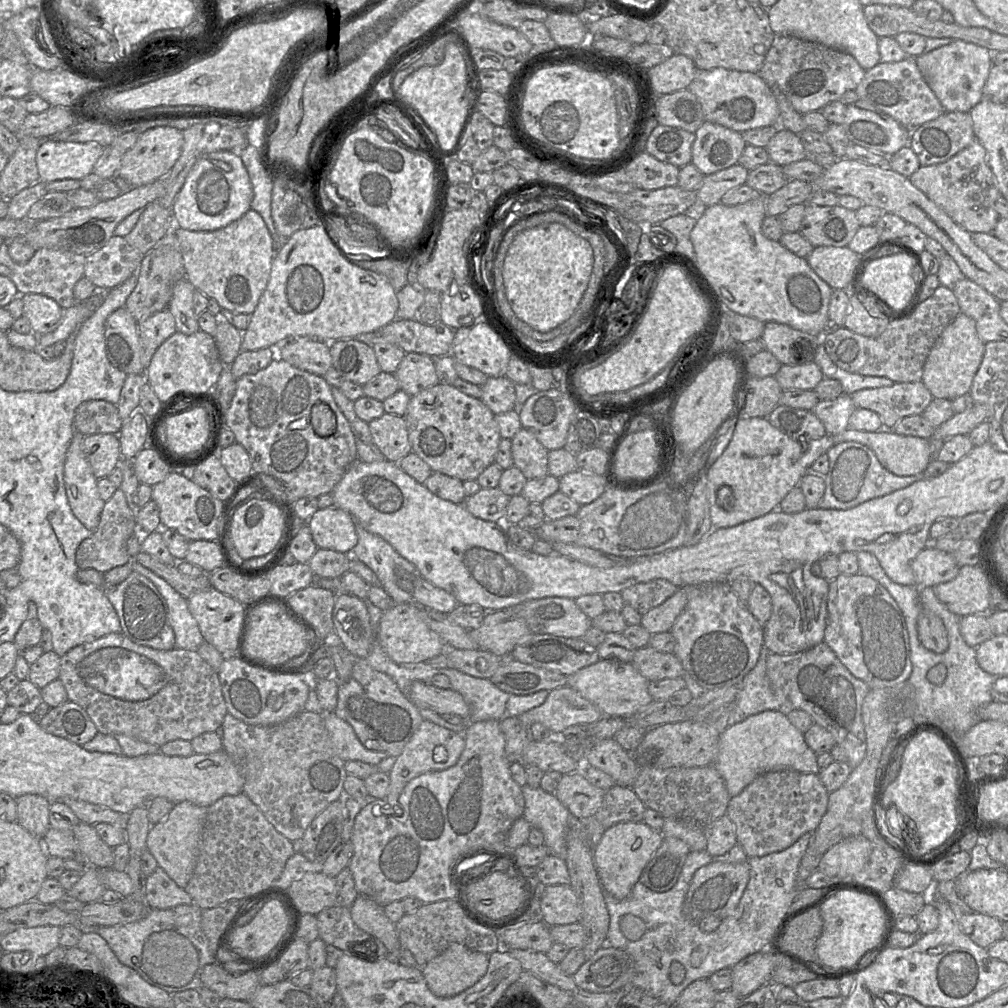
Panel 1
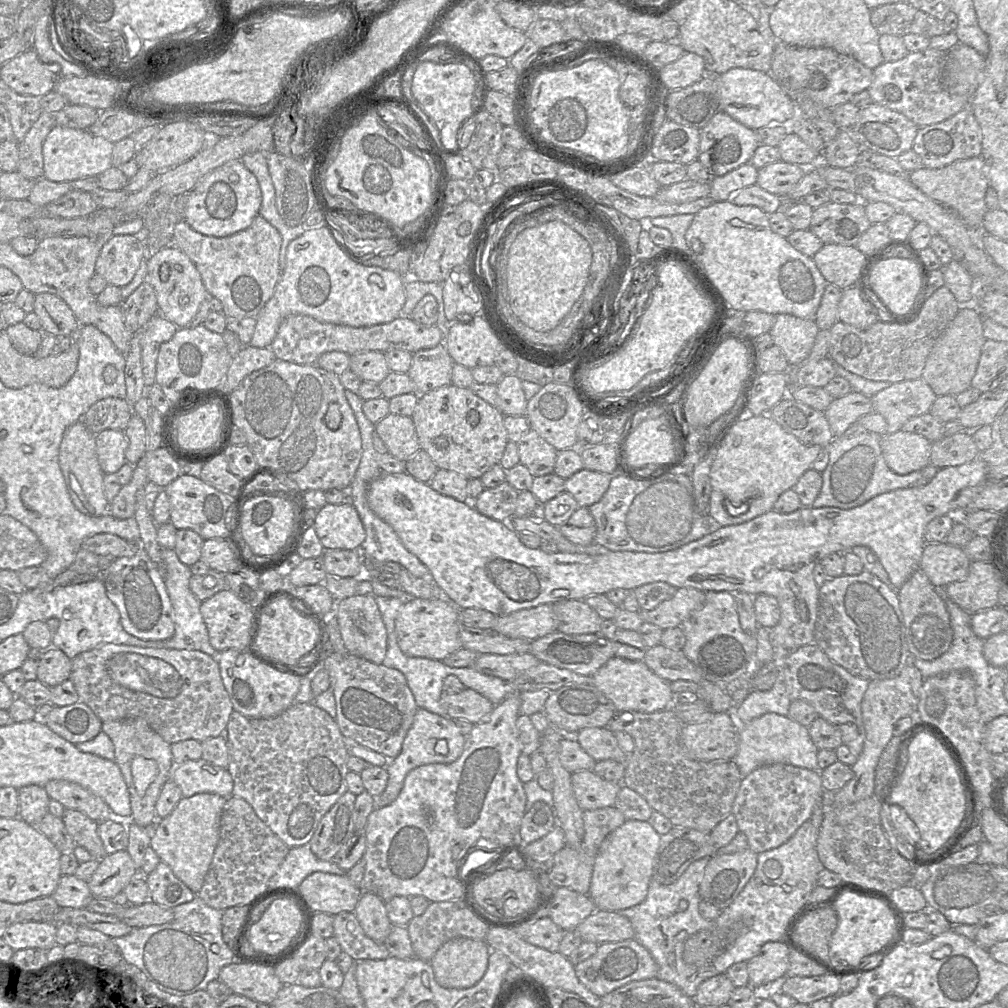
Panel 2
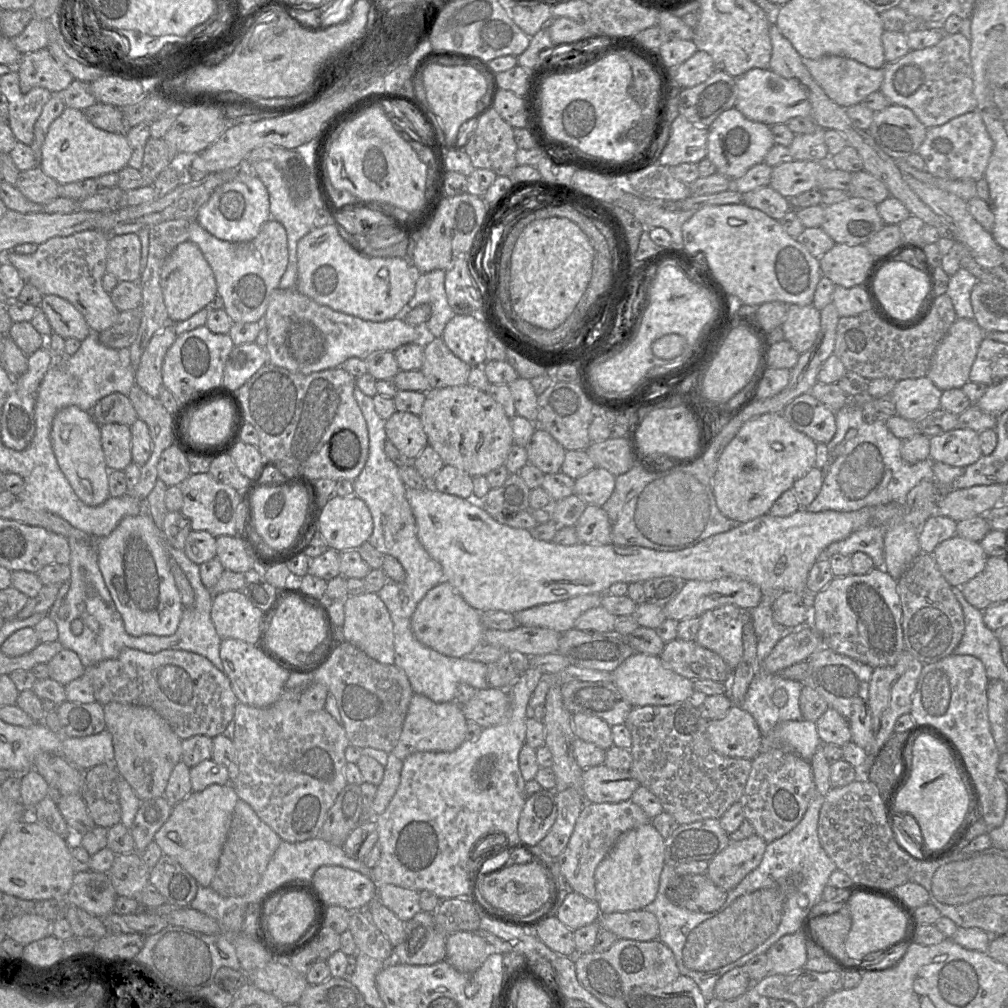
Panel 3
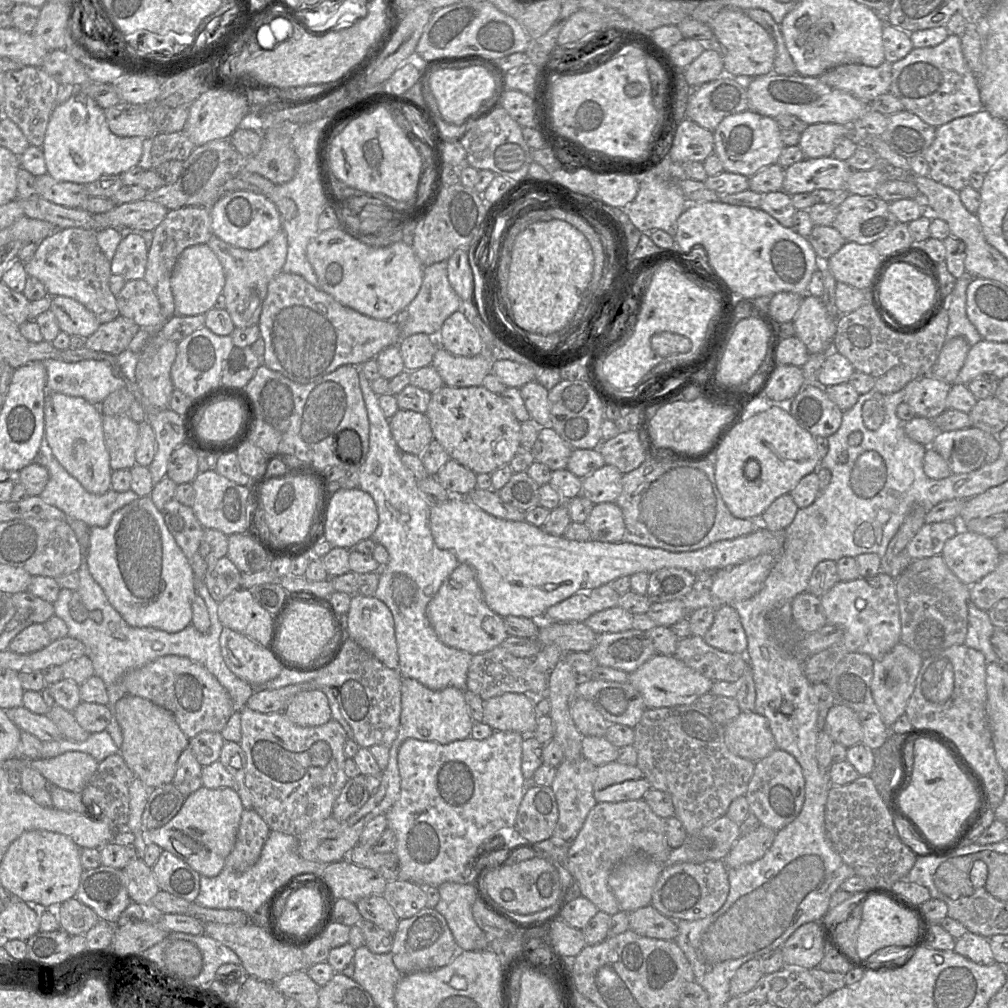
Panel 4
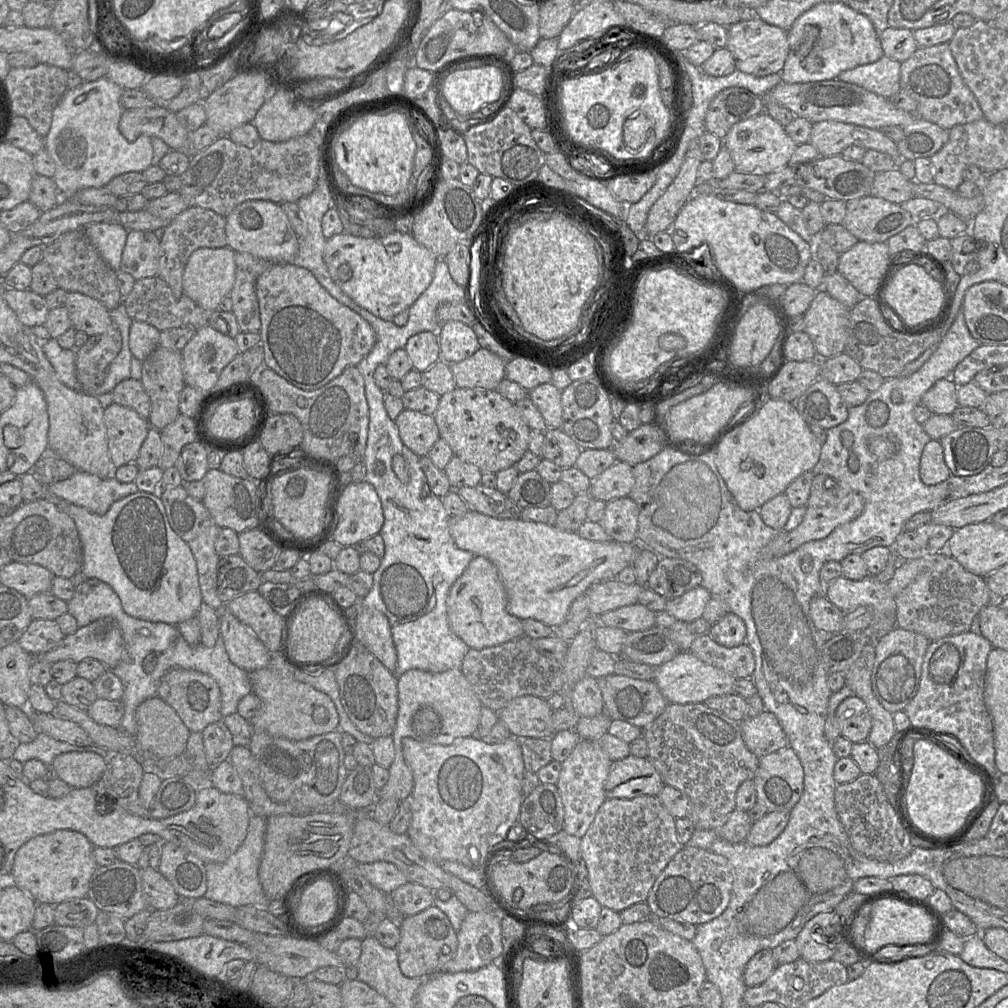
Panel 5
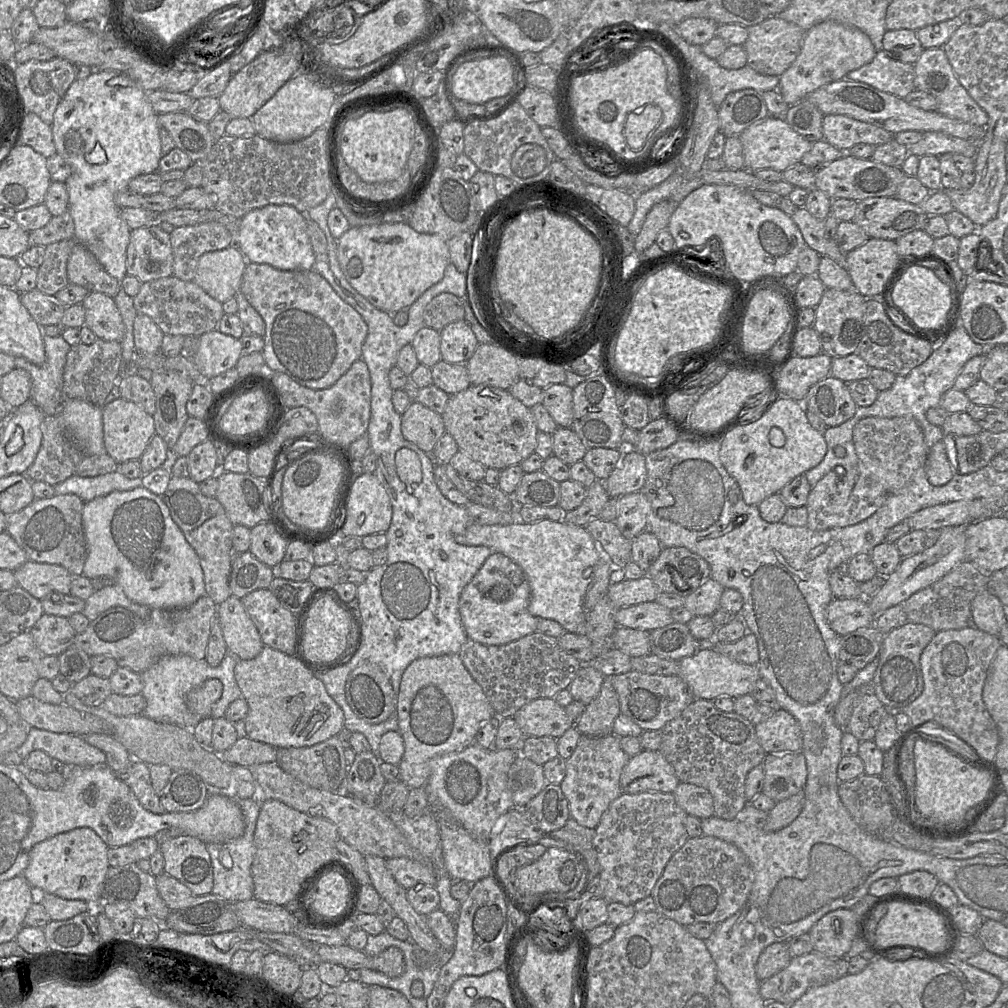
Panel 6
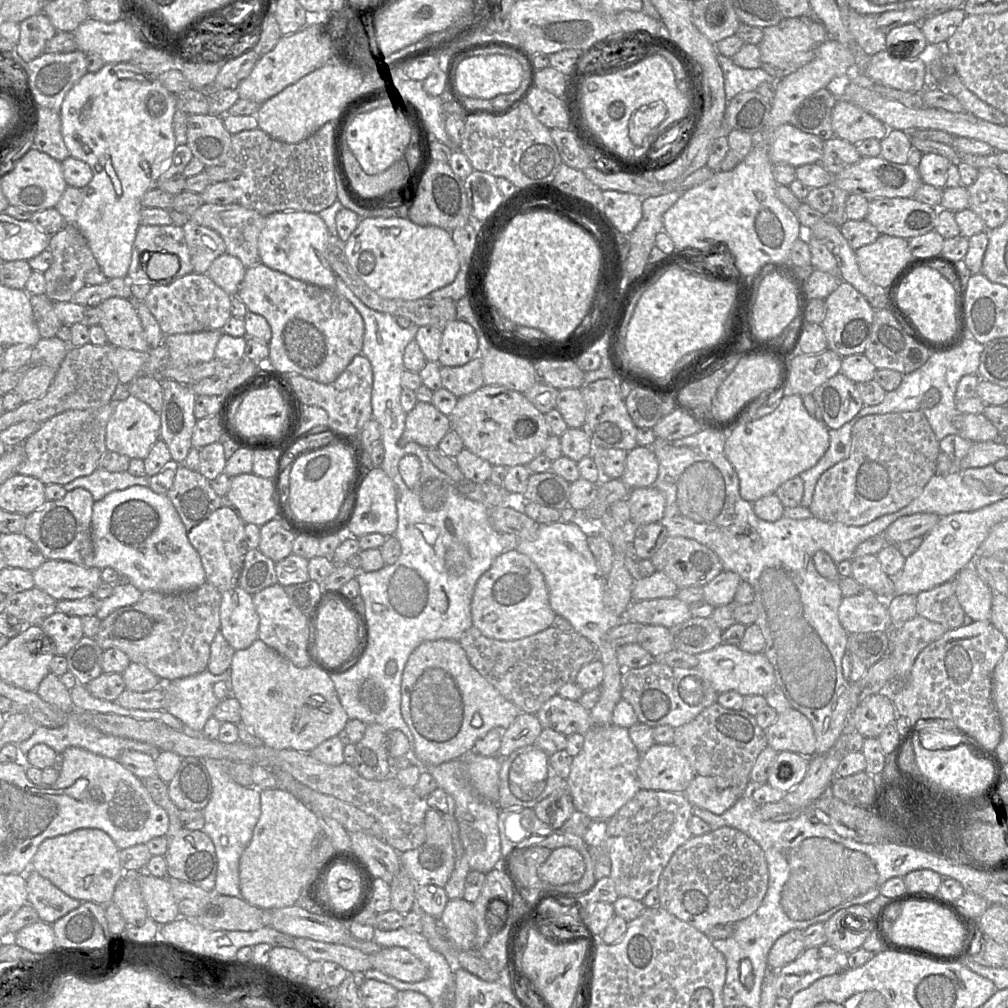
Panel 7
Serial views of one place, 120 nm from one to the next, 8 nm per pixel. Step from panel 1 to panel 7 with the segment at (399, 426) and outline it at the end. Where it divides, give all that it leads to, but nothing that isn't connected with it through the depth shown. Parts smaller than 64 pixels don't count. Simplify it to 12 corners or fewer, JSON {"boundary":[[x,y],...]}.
{"boundary":[[418,401],[406,414],[399,445],[437,447],[449,430],[448,416]]}

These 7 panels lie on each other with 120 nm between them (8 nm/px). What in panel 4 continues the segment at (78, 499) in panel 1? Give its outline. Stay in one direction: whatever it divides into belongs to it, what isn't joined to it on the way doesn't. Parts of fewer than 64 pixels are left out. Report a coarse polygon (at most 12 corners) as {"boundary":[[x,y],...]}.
{"boundary":[[47,393],[45,438],[83,488],[111,489],[99,408]]}

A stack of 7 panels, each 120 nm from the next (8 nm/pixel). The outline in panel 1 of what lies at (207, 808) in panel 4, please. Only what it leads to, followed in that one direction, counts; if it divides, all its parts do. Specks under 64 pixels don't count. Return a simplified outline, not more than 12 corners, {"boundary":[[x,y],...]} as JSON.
{"boundary":[[183,801],[152,825],[147,850],[182,889],[207,807]]}

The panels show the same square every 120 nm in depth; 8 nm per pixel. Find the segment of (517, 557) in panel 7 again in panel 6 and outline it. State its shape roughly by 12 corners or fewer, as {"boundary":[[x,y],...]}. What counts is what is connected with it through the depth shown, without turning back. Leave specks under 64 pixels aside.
{"boundary":[[492,553],[460,594],[467,637],[535,632],[522,568]]}

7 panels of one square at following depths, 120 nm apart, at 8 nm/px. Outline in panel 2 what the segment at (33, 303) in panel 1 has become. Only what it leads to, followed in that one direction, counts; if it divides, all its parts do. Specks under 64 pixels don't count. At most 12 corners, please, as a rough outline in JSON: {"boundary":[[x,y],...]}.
{"boundary":[[36,294],[33,312],[45,334],[63,337],[80,327],[53,294]]}

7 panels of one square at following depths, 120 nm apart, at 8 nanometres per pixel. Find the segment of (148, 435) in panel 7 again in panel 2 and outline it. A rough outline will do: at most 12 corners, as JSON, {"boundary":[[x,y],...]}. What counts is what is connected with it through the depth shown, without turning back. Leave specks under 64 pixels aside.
{"boundary":[[124,431],[95,434],[98,463],[115,474],[125,463]]}

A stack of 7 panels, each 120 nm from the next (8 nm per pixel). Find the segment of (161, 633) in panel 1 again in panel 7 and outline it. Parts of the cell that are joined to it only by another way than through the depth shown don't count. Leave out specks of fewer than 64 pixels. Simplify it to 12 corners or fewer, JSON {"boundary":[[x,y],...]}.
{"boundary":[[130,486],[92,507],[93,566],[141,592],[206,582],[166,494]]}

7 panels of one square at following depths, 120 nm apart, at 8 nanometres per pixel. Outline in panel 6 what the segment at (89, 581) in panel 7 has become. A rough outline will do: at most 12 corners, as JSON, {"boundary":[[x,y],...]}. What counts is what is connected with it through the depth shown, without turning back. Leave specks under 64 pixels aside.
{"boundary":[[28,560],[13,573],[39,600],[70,594],[73,575],[61,565]]}

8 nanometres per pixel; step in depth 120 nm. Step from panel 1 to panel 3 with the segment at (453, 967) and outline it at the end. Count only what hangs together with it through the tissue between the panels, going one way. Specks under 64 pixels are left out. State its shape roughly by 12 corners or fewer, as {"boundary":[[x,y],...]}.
{"boundary":[[476,932],[445,941],[445,959],[473,973],[491,952]]}

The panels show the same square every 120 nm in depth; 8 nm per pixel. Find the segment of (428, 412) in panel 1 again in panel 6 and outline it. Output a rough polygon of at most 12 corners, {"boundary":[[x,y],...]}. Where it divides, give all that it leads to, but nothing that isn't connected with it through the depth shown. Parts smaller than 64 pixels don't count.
{"boundary":[[470,386],[442,419],[486,468],[520,464],[539,432],[508,390]]}

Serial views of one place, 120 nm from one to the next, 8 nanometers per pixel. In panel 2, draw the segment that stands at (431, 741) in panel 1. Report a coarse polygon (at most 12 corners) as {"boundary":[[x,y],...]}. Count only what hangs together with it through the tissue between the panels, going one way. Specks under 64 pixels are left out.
{"boundary":[[418,708],[388,782],[376,797],[387,806],[407,774],[455,762],[466,737],[448,717]]}

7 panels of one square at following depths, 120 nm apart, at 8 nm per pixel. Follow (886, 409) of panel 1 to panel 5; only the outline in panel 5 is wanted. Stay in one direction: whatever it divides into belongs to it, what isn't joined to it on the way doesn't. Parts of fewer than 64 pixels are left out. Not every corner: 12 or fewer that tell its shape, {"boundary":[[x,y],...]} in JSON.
{"boundary":[[943,378],[922,396],[932,414],[951,415],[958,386]]}

